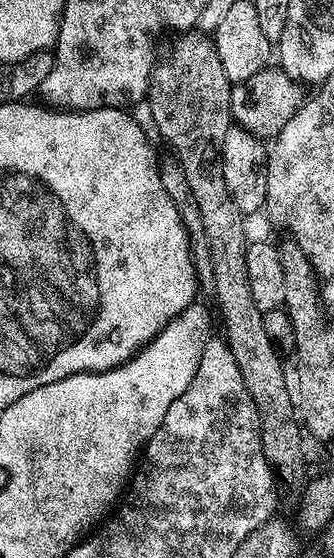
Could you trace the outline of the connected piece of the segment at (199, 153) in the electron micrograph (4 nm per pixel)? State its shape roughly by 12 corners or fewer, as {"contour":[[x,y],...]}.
{"contour":[[208,36],[154,64],[158,138],[200,210],[223,337],[262,451],[299,473],[282,358],[251,295],[221,162],[233,85]]}

